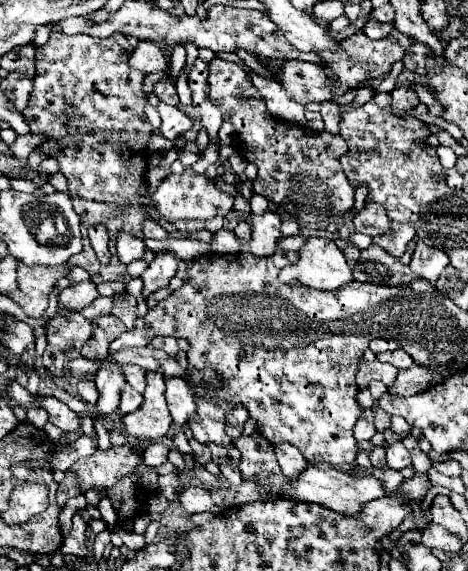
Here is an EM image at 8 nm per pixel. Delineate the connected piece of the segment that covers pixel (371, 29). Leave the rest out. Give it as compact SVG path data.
M373 16L367 18L365 26L363 26L363 32L371 38L371 40L377 40L377 38L385 38L389 32L393 30L393 24L387 24L387 22L379 22L375 20Z

